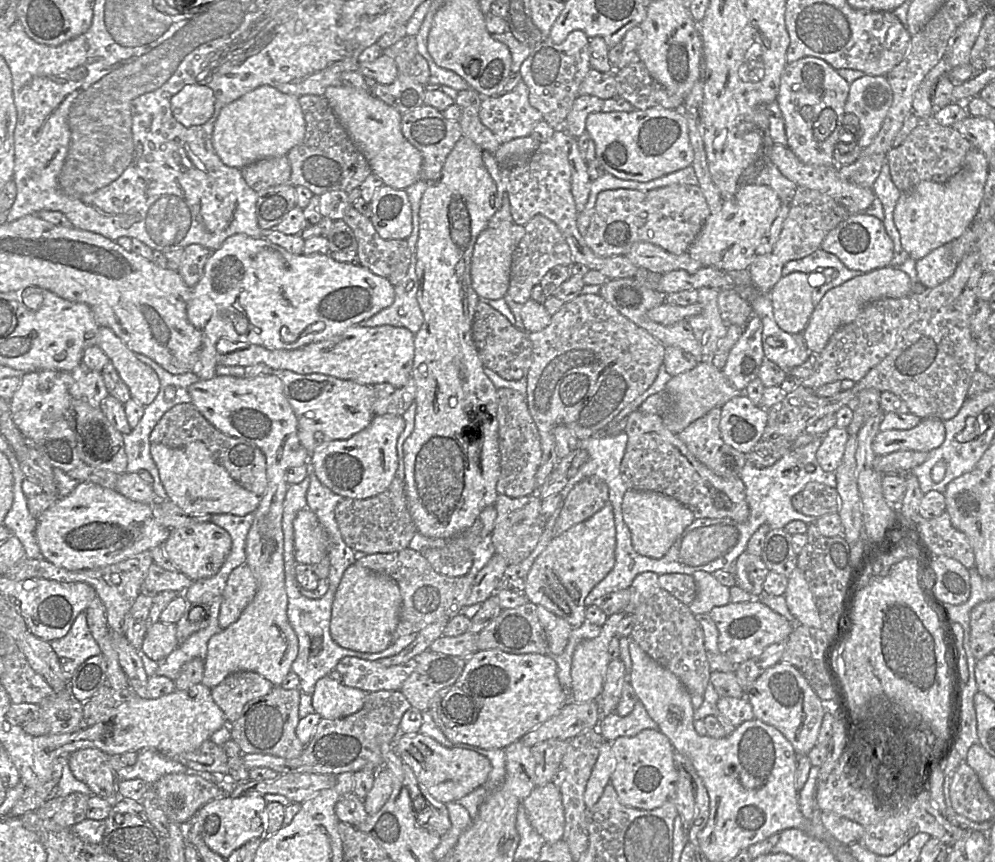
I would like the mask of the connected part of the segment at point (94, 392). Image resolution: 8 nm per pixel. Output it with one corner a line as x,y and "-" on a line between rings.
82,362
71,372
73,384
70,395
73,399
86,401
93,407
100,407
100,403
109,394
101,372
86,368

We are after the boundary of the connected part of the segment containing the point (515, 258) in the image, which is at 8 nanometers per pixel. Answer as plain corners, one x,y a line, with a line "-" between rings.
536,215
525,225
525,234
512,254
510,282
507,295
519,304
531,299
532,288
555,266
570,266
573,263
569,246
554,222

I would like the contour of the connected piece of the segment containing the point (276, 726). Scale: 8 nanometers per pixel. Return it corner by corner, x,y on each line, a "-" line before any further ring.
274,687
267,695
248,702
241,716
230,726
231,738
243,754
268,754
285,759
299,757
305,745
296,734
299,723
300,689

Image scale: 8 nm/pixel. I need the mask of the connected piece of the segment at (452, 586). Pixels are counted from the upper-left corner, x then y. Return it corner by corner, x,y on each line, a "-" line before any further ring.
410,548
392,553
367,554
364,558
356,560
355,565
387,575
398,584
402,605
393,641
405,635
419,633
442,617
452,619
462,613
475,578
469,575
448,577
439,574
419,552

